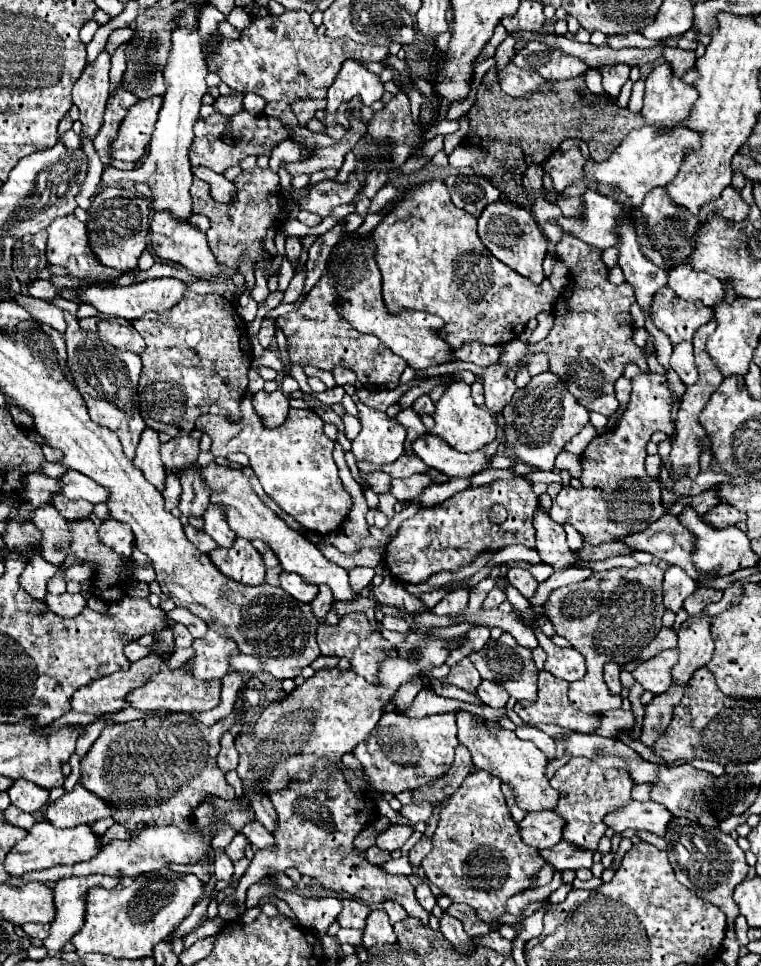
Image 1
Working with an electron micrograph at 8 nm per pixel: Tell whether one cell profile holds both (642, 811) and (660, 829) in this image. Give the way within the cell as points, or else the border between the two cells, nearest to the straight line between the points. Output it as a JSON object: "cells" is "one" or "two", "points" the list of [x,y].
{"cells":"one","points":[[649,818]]}

